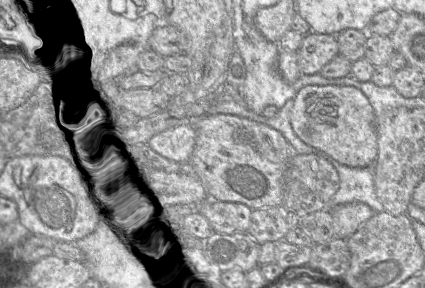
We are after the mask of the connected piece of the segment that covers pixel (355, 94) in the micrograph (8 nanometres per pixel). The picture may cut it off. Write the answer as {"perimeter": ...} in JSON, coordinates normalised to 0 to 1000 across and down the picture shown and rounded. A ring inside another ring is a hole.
{"perimeter":[[[718,295],[699,309],[682,431],[718,500],[821,580],[878,576],[887,545],[885,403],[864,337],[838,302]]]}

